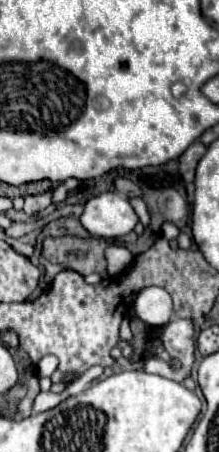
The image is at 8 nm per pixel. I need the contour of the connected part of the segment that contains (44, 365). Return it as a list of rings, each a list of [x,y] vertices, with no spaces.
[[[55,355],[43,357],[43,359],[37,363],[37,373],[39,373],[39,377],[51,377],[53,371],[57,369],[57,365],[59,365],[59,361],[57,361]]]

